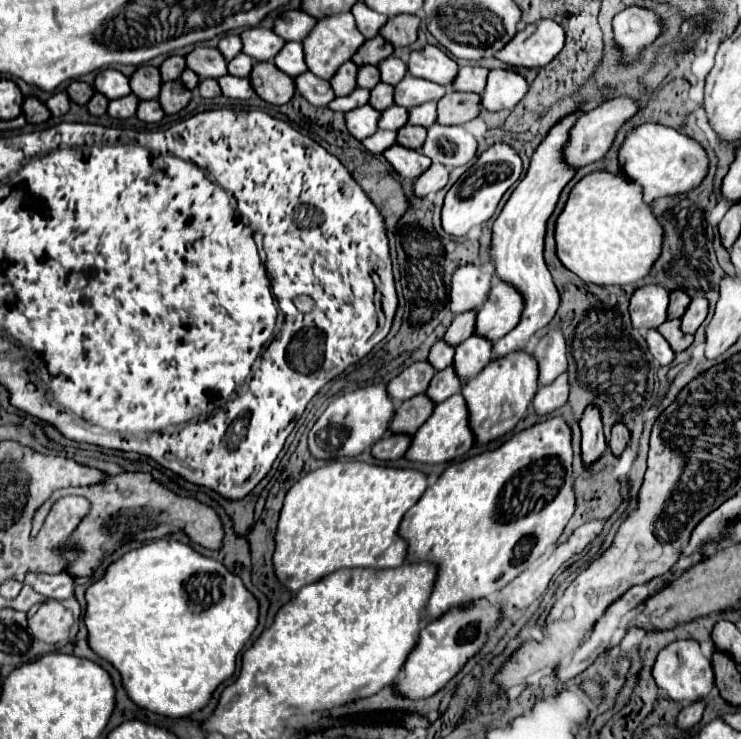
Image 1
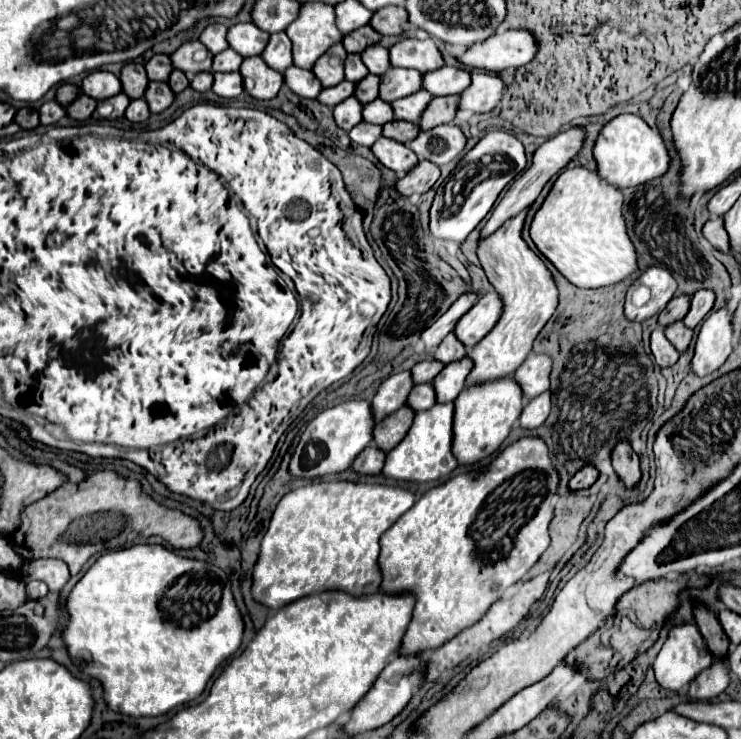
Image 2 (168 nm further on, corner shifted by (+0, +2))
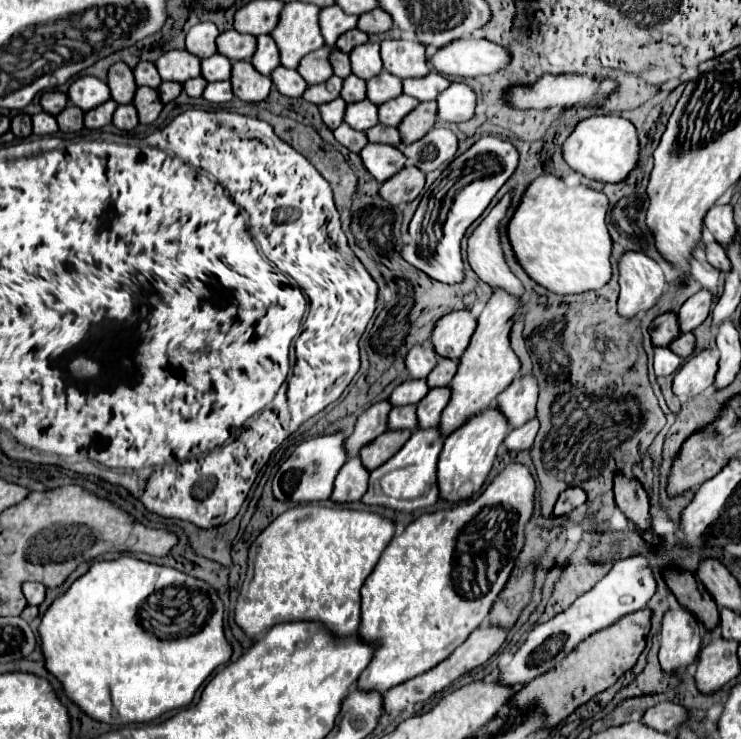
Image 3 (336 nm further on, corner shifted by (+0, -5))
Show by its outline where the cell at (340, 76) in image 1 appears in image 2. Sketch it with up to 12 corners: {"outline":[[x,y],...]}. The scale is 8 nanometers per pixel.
{"outline":[[338,43],[312,71],[324,87],[346,79],[346,51]]}

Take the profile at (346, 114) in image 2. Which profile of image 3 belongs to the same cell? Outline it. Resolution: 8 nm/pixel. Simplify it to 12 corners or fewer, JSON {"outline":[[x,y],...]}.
{"outline":[[344,100],[320,104],[324,124],[334,130],[344,120]]}

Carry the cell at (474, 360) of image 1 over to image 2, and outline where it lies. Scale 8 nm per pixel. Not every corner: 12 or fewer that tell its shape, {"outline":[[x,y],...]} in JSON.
{"outline":[[472,359],[446,365],[434,381],[438,403],[454,401]]}

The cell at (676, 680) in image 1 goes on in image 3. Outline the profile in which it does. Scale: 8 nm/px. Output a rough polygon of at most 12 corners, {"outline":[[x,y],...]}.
{"outline":[[686,608],[662,620],[660,664],[676,672],[700,652],[702,630]]}

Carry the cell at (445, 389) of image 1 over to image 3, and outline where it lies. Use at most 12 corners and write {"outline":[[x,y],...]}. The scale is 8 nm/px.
{"outline":[[416,406],[392,408],[388,430],[416,430]]}

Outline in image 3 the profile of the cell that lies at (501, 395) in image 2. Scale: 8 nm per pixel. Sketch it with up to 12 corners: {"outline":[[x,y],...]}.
{"outline":[[496,408],[444,440],[440,500],[470,500],[510,426]]}

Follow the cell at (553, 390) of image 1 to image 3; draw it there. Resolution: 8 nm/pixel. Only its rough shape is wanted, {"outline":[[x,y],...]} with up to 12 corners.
{"outline":[[538,420],[512,430],[504,438],[508,452],[530,450]]}

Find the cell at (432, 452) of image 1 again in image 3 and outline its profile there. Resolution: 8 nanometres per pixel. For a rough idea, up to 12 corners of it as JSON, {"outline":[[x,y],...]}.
{"outline":[[438,428],[370,472],[366,506],[402,514],[438,498]]}

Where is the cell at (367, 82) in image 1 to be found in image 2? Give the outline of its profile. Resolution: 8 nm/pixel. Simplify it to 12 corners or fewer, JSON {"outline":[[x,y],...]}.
{"outline":[[348,55],[346,79],[356,83],[368,75],[360,55]]}

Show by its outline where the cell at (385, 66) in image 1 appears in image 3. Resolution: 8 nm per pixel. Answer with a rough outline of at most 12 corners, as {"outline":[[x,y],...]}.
{"outline":[[372,42],[350,52],[352,74],[362,80],[382,70],[380,46]]}

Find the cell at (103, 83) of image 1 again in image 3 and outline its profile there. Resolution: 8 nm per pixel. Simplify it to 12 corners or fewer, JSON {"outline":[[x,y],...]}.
{"outline":[[80,76],[68,88],[68,100],[84,112],[110,98],[106,82]]}

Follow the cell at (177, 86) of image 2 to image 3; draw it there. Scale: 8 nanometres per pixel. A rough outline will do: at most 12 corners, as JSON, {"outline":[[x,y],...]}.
{"outline":[[162,82],[158,96],[164,104],[172,102],[182,86],[178,82]]}

